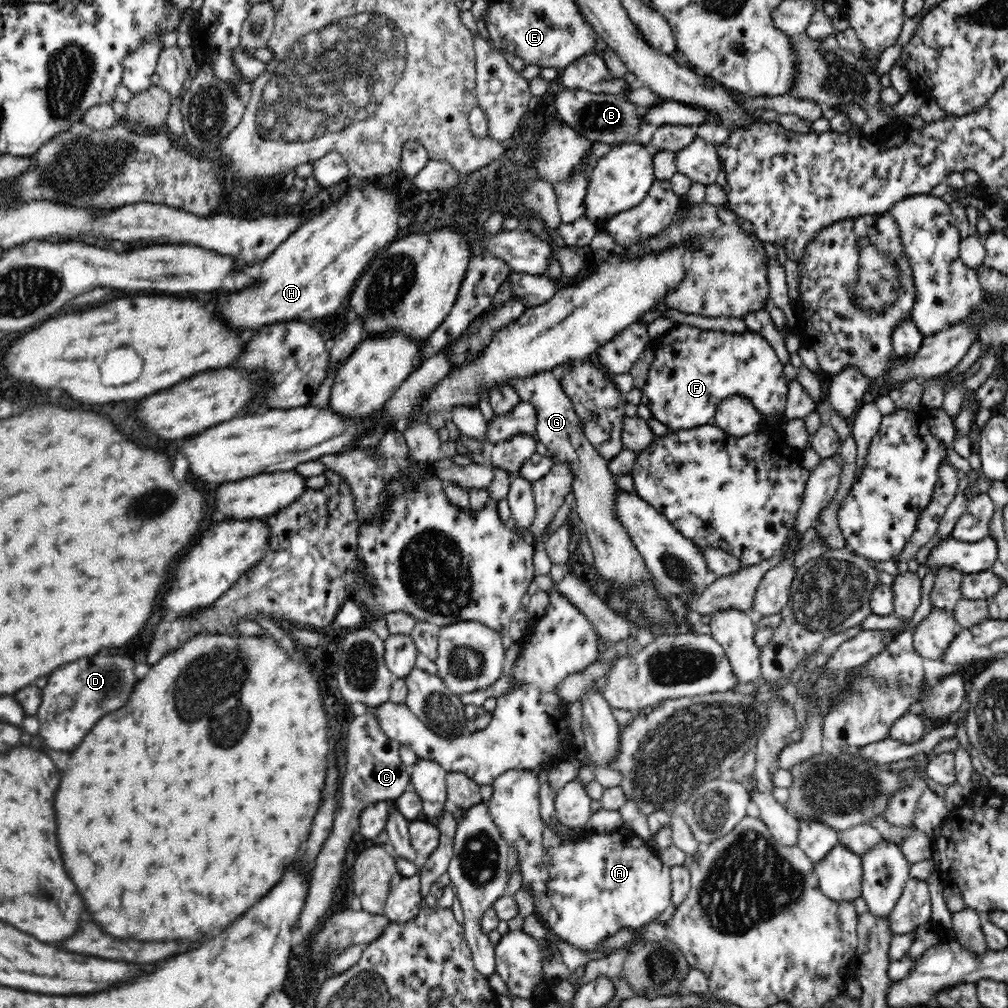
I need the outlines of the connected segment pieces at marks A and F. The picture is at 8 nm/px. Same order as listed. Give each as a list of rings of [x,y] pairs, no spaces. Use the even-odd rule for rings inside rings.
[[[511,769],[500,776],[497,776],[493,782],[493,794],[488,802],[486,802],[489,808],[489,813],[492,815],[494,822],[497,824],[499,833],[509,842],[509,846],[514,846],[519,856],[519,867],[522,872],[522,880],[524,887],[532,890],[532,896],[534,897],[535,910],[541,914],[543,922],[547,928],[551,928],[560,938],[563,938],[566,942],[573,944],[574,947],[581,948],[586,952],[592,952],[596,948],[596,944],[612,934],[616,934],[620,928],[630,928],[632,930],[638,930],[642,926],[646,926],[648,922],[656,920],[668,906],[672,904],[672,879],[671,879],[671,867],[666,865],[660,859],[659,855],[652,851],[644,839],[640,839],[636,833],[630,829],[616,830],[614,833],[604,833],[599,836],[596,834],[590,836],[588,839],[579,839],[574,841],[564,841],[560,839],[554,831],[550,831],[548,827],[544,827],[542,817],[540,817],[540,803],[538,801],[538,779],[536,775],[530,774],[528,769]]]
[[[680,323],[665,336],[653,339],[650,347],[653,360],[646,382],[641,388],[641,403],[649,408],[654,419],[662,422],[670,431],[693,429],[712,423],[722,398],[732,394],[747,396],[762,415],[785,412],[788,381],[784,375],[787,370],[782,367],[783,362],[772,345],[756,331],[728,333]]]

